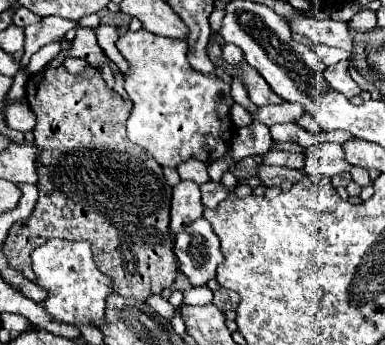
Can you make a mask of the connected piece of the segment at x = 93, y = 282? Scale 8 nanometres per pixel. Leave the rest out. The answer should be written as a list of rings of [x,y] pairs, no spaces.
[[[48,239],[44,245],[32,251],[32,269],[36,273],[34,283],[48,291],[48,297],[40,301],[40,305],[54,321],[72,327],[102,327],[106,323],[106,297],[114,293],[114,279],[98,269],[96,259],[92,255],[92,245],[88,241]]]

